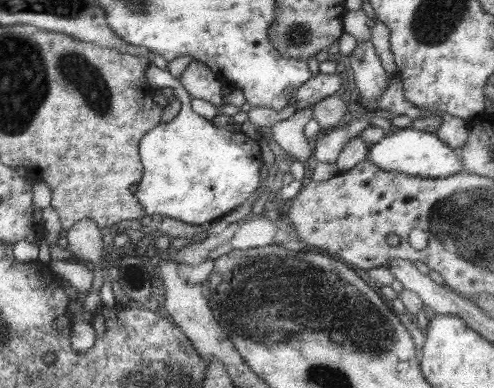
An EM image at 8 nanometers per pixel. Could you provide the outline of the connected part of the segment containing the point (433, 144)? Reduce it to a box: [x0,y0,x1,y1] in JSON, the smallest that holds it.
[366,127,463,179]

